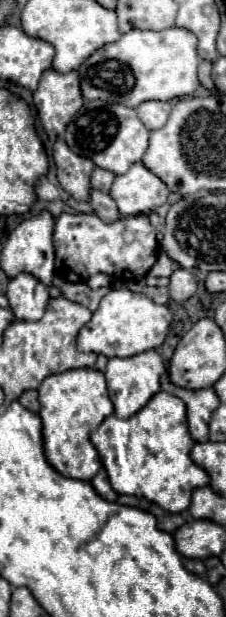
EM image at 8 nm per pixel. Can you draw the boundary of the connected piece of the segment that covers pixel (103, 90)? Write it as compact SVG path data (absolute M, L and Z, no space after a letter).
M171 27L165 31L131 29L121 35L119 41L95 51L77 71L85 99L101 99L107 103L137 107L149 99L169 101L191 95L201 85L197 79L197 65L197 37L193 37L187 29Z

